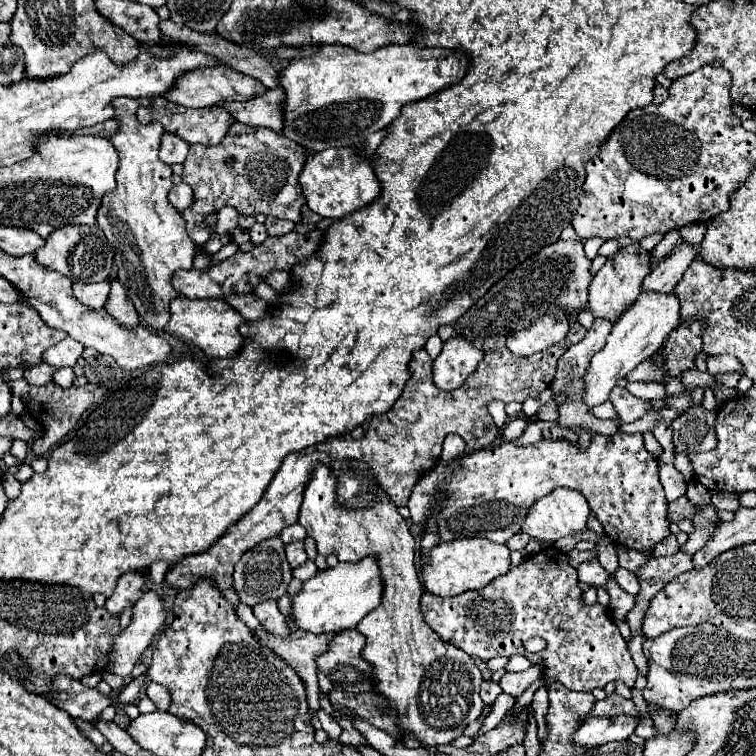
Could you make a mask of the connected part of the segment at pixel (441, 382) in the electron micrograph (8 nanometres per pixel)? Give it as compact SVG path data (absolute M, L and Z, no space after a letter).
M461 335L443 345L441 355L433 361L433 383L441 391L459 389L477 369L483 351L475 349Z

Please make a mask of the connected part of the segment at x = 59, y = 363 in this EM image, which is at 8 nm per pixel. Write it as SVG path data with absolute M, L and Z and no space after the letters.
M67 337L43 353L43 363L57 367L57 369L73 367L77 363L77 359L81 357L81 351L83 351L83 345L79 345L71 337Z

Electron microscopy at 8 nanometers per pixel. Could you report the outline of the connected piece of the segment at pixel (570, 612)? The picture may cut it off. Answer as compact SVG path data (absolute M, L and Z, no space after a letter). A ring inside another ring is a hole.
M539 551L531 555L527 561L523 561L519 567L511 565L511 569L503 577L497 577L485 589L467 591L451 599L425 593L421 597L421 603L423 603L427 625L445 643L451 643L463 649L471 657L479 657L487 661L493 657L511 657L519 653L519 655L525 655L533 665L543 669L541 679L545 679L545 683L557 681L573 691L591 691L595 687L605 687L611 681L623 681L629 689L633 689L635 679L637 679L637 669L635 669L635 663L631 659L625 639L621 637L615 621L607 615L607 609L599 603L585 605L581 601L581 593L583 591L579 589L578 574L569 565L569 557L565 553L551 555L549 551ZM531 637L543 637L547 641L547 647L535 655L525 653L523 641Z

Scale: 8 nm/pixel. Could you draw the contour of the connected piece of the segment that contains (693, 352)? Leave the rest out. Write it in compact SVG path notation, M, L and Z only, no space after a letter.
M689 319L669 333L669 339L659 349L661 359L667 359L665 371L669 377L681 379L683 371L695 367L695 357L702 351L703 325L707 323L701 319Z

